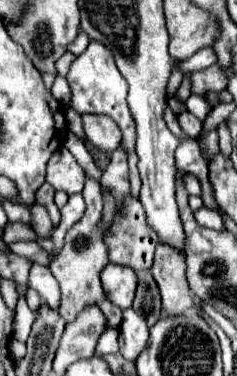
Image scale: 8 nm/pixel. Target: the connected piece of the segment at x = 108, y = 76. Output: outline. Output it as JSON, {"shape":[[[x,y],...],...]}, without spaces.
{"shape":[[[90,41],[86,51],[76,57],[72,63],[68,75],[66,75],[70,89],[72,89],[72,101],[70,105],[80,114],[98,114],[108,115],[120,127],[122,131],[122,143],[128,147],[128,167],[130,167],[130,189],[132,195],[138,195],[141,189],[141,179],[137,168],[138,157],[134,153],[134,140],[136,140],[136,125],[127,103],[128,84],[120,71],[114,65],[112,53],[96,41]]]}

